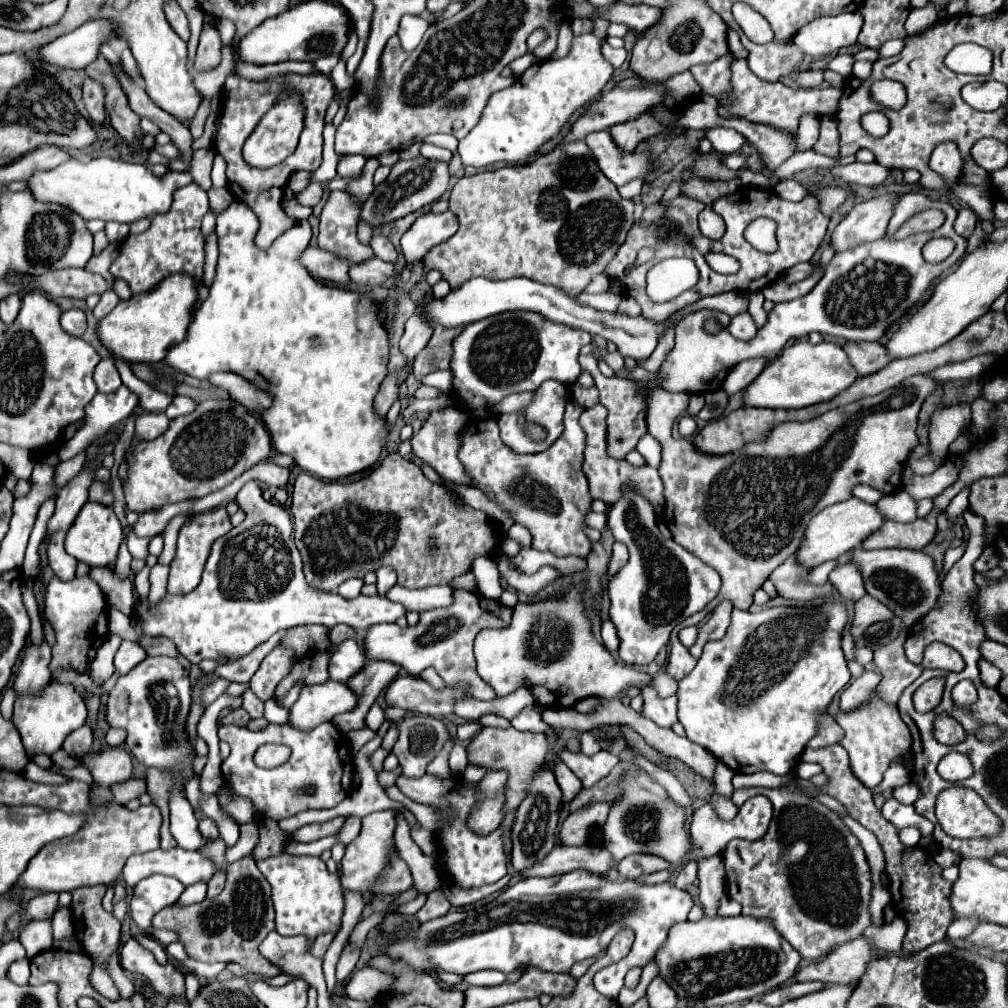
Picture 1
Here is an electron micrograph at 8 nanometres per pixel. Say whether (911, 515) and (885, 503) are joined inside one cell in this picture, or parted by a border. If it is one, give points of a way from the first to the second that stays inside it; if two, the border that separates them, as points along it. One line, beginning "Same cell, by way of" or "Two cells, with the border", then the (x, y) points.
Same cell, by way of (898, 510)

